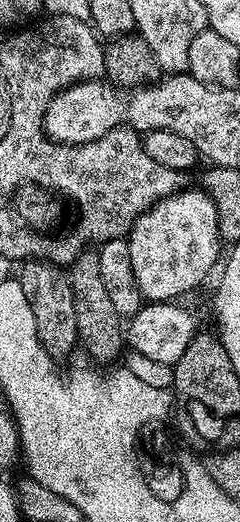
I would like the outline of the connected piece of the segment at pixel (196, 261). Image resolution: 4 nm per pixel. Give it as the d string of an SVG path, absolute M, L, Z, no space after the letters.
M203 189L184 191L181 195L161 198L151 209L140 215L127 236L130 249L130 265L134 269L134 279L140 294L148 301L176 301L179 295L192 291L212 271L216 258L220 255L220 226L216 202Z

